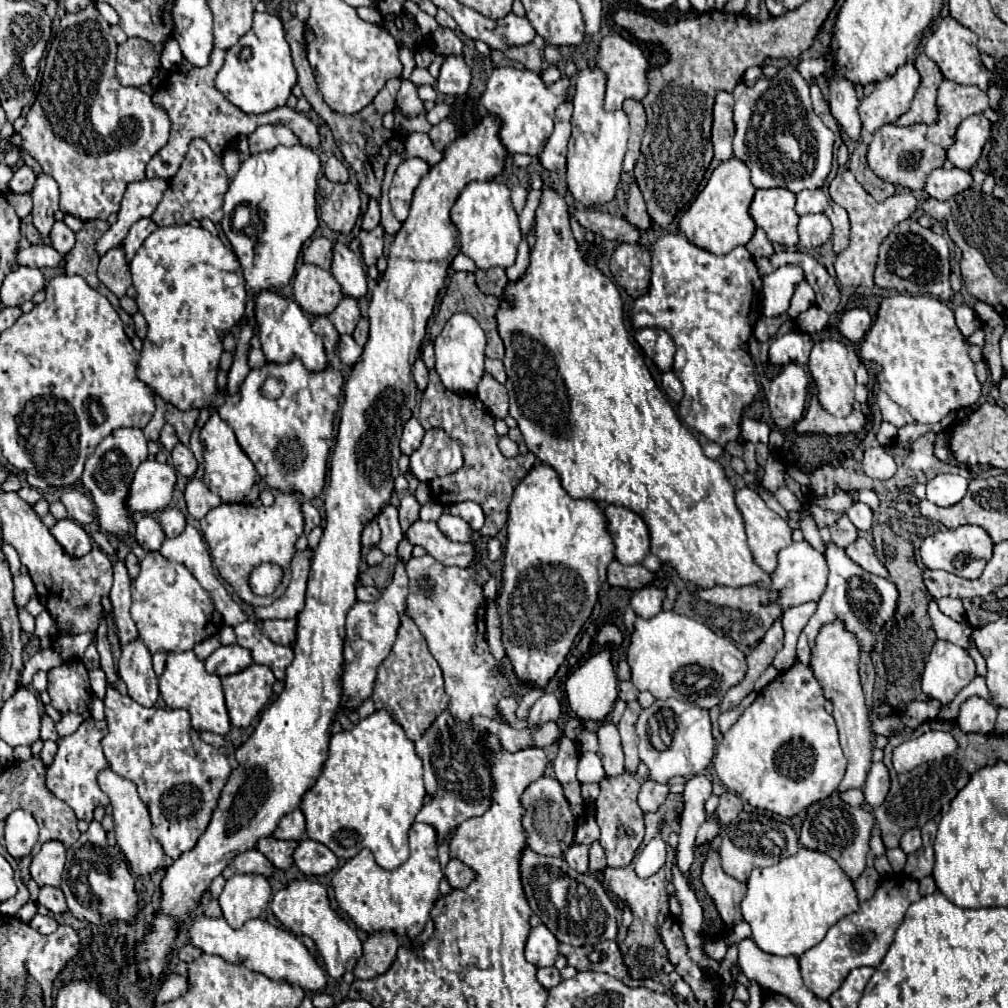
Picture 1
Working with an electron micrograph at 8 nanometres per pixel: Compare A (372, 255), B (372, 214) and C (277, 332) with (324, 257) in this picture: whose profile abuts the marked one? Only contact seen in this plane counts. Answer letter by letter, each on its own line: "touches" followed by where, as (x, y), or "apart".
A: apart
B: apart
C: apart

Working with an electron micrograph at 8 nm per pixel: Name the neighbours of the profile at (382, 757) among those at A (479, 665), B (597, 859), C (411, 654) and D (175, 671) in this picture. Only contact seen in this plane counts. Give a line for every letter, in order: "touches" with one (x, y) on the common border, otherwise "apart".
A: apart
B: apart
C: touches (397, 723)
D: apart

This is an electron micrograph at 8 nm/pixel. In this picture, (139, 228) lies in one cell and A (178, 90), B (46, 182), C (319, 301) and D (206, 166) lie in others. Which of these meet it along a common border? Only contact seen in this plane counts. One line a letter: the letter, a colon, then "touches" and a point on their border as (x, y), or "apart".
A: apart
B: apart
C: apart
D: touches (154, 221)

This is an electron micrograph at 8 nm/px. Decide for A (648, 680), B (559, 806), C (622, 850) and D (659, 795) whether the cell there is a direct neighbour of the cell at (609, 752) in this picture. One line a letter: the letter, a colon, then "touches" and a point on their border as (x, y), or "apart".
A: apart
B: apart
C: touches (616, 775)
D: apart

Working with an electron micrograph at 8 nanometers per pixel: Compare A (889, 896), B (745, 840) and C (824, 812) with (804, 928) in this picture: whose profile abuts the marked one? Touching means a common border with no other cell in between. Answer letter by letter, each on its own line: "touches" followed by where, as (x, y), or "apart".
A: touches (829, 929)
B: touches (770, 865)
C: touches (833, 859)

